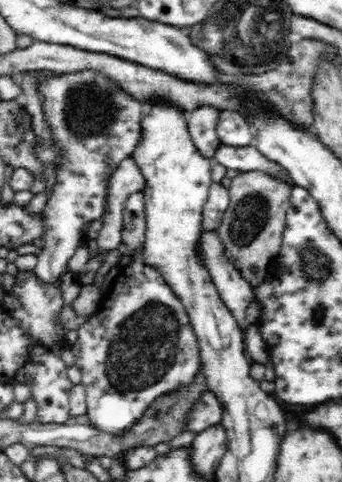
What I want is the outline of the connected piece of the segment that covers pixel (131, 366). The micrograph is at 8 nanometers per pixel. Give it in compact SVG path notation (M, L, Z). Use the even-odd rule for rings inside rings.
M134 247L118 268L119 273L109 291L105 294L101 291L99 309L77 329L77 341L70 347L75 366L81 370L81 383L86 389L89 422L96 429L112 435L123 435L129 431L157 397L188 386L202 367L200 344L190 317L158 269L143 261L143 249Z

